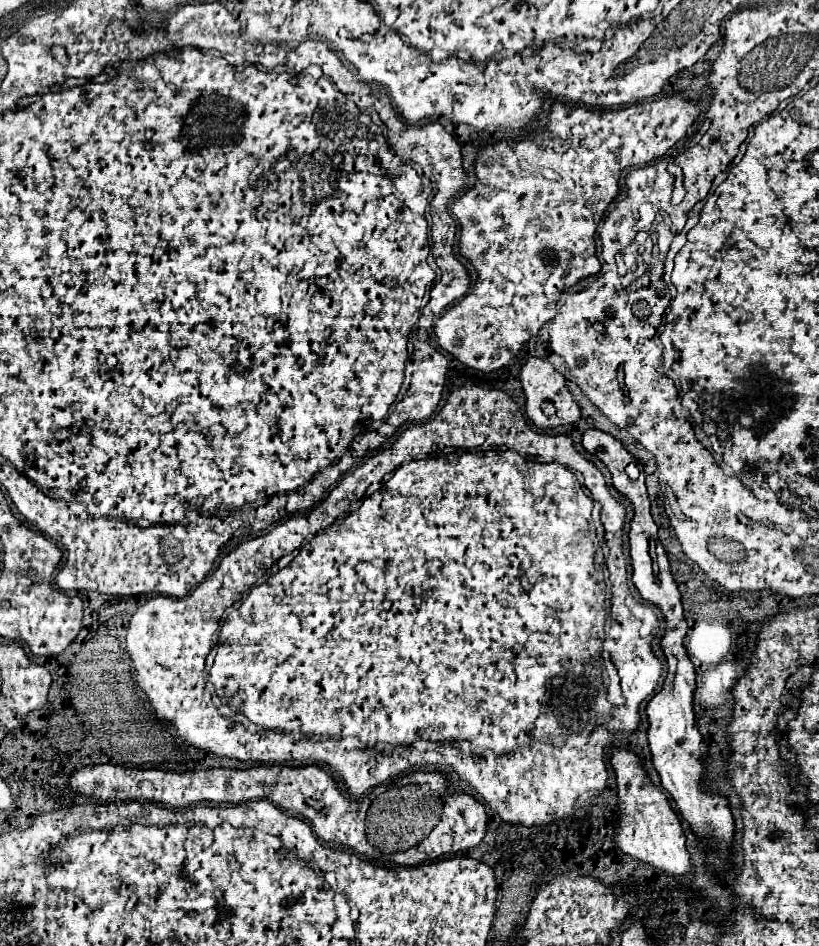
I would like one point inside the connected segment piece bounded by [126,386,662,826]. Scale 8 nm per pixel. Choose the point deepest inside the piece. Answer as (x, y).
(459, 565)

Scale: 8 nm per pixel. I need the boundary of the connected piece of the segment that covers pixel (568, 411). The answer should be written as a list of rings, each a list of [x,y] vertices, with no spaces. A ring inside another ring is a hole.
[[[530,358],[524,366],[522,366],[522,372],[520,372],[520,382],[522,382],[522,388],[524,388],[524,394],[526,394],[526,414],[528,418],[542,430],[548,430],[548,428],[556,428],[556,426],[566,426],[566,424],[576,424],[580,420],[580,408],[578,404],[574,402],[572,394],[568,392],[566,388],[566,380],[562,374],[558,374],[550,362],[542,360],[542,358]],[[544,400],[550,400],[552,406],[556,408],[554,414],[546,414],[544,408],[542,408],[542,402]]]

